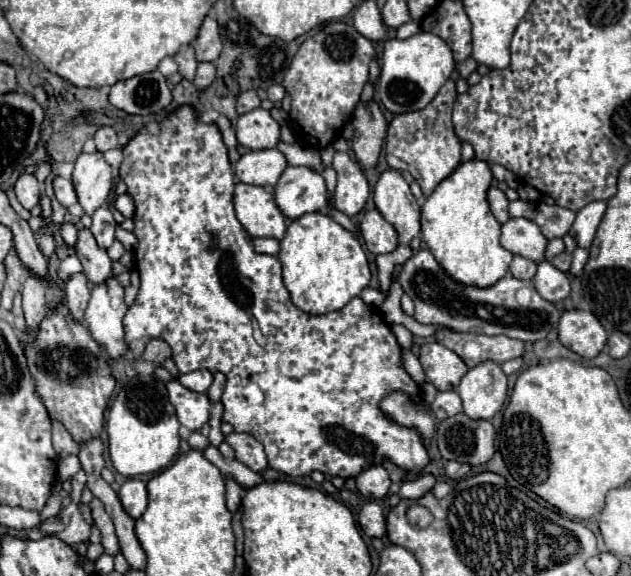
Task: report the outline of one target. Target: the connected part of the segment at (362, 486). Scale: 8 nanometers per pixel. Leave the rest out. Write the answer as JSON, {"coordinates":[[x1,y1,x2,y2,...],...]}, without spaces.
{"coordinates":[[371,465,357,477,357,489,367,499,383,499,389,493,391,479,381,465]]}

